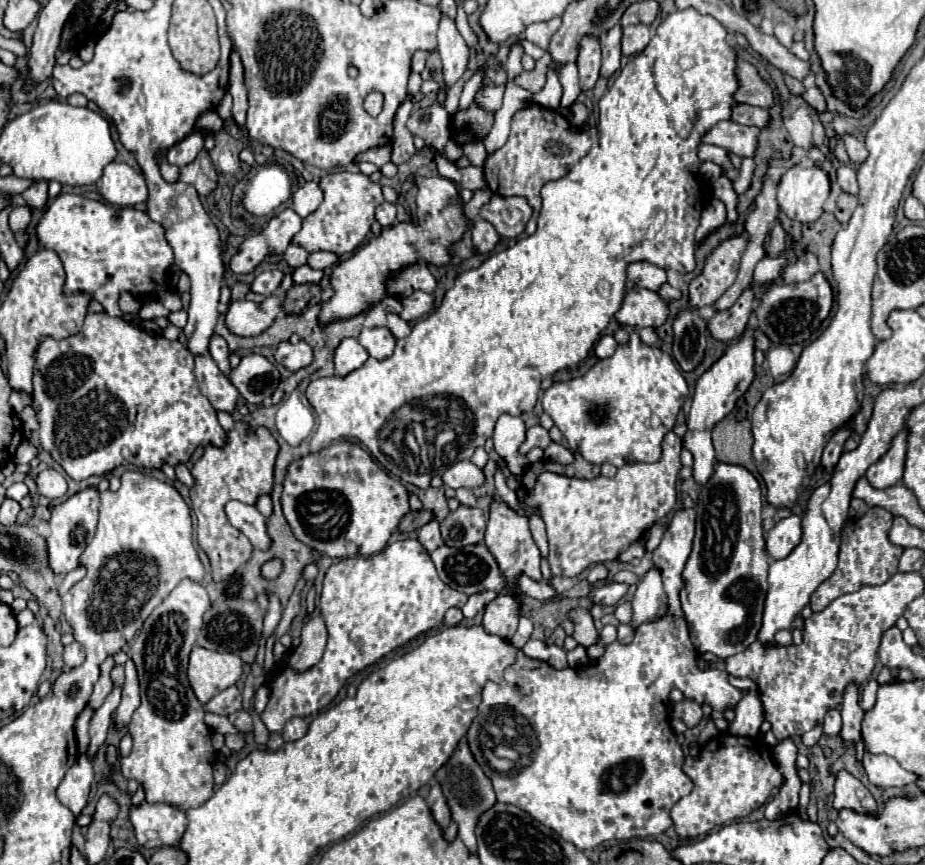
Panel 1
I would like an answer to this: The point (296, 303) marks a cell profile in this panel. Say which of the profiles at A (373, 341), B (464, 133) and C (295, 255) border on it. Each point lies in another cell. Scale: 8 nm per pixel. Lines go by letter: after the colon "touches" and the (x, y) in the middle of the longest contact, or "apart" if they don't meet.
A: apart
B: apart
C: apart

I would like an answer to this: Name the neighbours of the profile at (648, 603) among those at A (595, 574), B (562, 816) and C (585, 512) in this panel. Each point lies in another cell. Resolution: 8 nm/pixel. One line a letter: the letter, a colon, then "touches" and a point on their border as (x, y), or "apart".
A: apart
B: touches (663, 586)
C: apart

